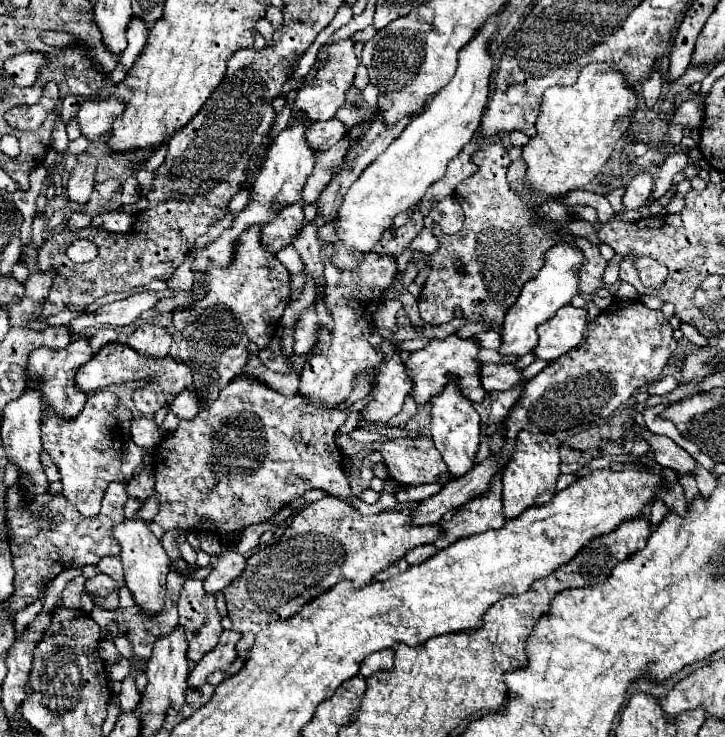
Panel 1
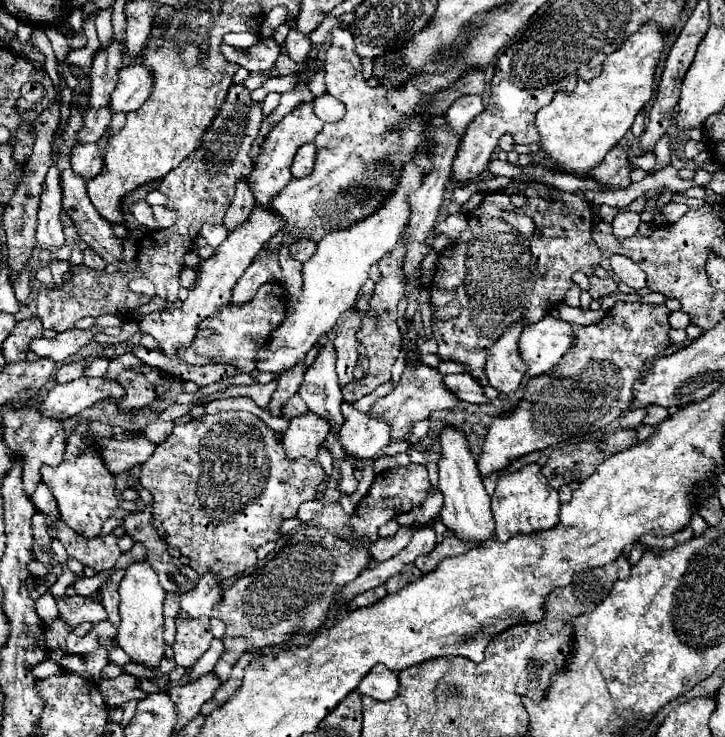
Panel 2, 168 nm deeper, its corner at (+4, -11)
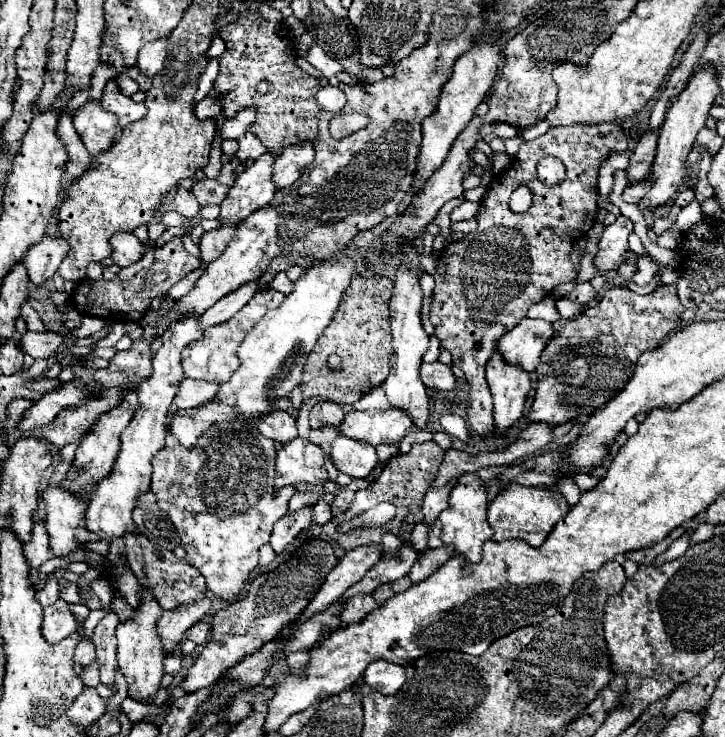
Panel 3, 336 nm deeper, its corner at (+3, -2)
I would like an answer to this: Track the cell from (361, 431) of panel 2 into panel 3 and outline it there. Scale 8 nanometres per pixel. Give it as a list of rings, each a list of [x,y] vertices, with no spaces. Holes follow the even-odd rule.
[[[338,435],[332,443],[332,463],[340,473],[350,475],[352,479],[364,479],[370,475],[370,471],[376,467],[378,457],[376,457],[376,449],[366,445],[366,443],[358,443],[354,439],[348,439],[344,435]]]

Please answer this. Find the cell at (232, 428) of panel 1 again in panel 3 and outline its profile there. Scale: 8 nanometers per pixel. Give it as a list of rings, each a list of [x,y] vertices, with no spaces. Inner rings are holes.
[[[238,419],[238,421],[232,421],[232,423],[222,423],[222,425],[216,425],[212,429],[208,429],[198,445],[194,449],[184,449],[172,435],[166,437],[166,445],[164,449],[160,449],[154,457],[152,457],[152,467],[154,467],[154,473],[152,473],[152,493],[158,497],[158,507],[162,511],[168,513],[168,517],[172,519],[172,523],[176,525],[176,531],[180,535],[180,545],[184,547],[186,551],[186,561],[192,563],[192,567],[196,567],[204,579],[206,579],[206,587],[208,591],[212,591],[220,601],[232,601],[242,589],[244,589],[244,583],[250,579],[252,571],[258,567],[258,549],[268,543],[270,539],[270,533],[272,533],[272,527],[274,523],[284,517],[288,513],[288,501],[290,497],[294,495],[294,489],[292,487],[284,487],[280,493],[276,493],[274,489],[274,463],[276,463],[276,449],[274,449],[274,441],[272,439],[266,439],[264,435],[260,435],[260,431],[256,427],[252,427],[252,423],[244,423],[244,419]]]

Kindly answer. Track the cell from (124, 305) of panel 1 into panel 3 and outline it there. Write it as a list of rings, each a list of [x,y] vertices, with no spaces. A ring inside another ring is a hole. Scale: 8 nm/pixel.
[[[28,331],[20,341],[18,341],[18,347],[26,353],[26,355],[30,355],[30,357],[34,357],[34,359],[48,359],[48,357],[52,357],[54,355],[54,351],[60,347],[64,343],[64,337],[60,335],[60,333],[52,333],[52,331],[48,331],[48,333],[32,333],[32,331]]]

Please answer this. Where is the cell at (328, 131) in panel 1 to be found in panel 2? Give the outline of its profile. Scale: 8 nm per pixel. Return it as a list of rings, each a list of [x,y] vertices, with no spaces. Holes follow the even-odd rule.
[[[303,144],[303,148],[299,148],[299,152],[295,154],[295,160],[291,164],[291,172],[295,178],[303,178],[313,170],[315,164],[315,156],[317,156],[317,148],[315,144]]]

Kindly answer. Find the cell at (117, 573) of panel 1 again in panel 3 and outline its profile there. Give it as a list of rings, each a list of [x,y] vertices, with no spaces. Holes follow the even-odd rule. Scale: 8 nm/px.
[[[108,613],[98,627],[94,629],[94,647],[96,647],[96,659],[100,663],[100,679],[106,687],[110,689],[118,689],[114,673],[118,669],[116,663],[116,625],[118,625],[118,617],[116,613]]]

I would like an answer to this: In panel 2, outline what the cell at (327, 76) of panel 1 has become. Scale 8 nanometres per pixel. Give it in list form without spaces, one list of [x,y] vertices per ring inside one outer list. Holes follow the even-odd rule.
[[[313,100],[311,102],[301,102],[297,104],[267,136],[265,148],[259,154],[259,160],[253,166],[253,172],[249,176],[251,182],[251,190],[255,192],[255,204],[267,204],[271,202],[271,198],[275,194],[279,194],[291,180],[291,164],[293,164],[293,156],[295,152],[307,144],[315,140],[315,134],[319,134],[319,130],[325,126],[325,122],[321,118],[315,116],[313,112]]]

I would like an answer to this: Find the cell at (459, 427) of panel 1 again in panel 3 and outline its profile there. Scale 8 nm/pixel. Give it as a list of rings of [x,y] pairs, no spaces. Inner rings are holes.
[[[474,473],[462,475],[456,483],[456,487],[450,493],[448,509],[444,509],[438,515],[438,521],[442,523],[442,543],[454,545],[454,553],[462,555],[466,563],[478,563],[482,557],[482,545],[484,541],[492,539],[492,529],[486,519],[488,501],[486,501],[486,489],[482,485],[482,479]]]

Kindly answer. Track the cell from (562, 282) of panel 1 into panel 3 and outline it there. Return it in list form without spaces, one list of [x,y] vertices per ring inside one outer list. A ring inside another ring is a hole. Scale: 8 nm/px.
[[[494,353],[486,365],[486,381],[494,397],[496,435],[504,437],[506,431],[522,419],[524,403],[532,387],[530,375],[520,367],[504,363],[504,359]]]

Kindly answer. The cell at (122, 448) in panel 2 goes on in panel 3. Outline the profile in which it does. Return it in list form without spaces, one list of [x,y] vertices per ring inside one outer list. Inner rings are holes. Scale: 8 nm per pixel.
[[[274,409],[270,415],[264,415],[264,419],[260,419],[258,431],[282,445],[298,437],[296,421],[286,411],[280,411],[280,409]]]

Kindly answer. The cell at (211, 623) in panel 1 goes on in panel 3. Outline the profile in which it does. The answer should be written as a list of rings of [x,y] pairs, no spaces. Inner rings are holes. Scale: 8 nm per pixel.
[[[200,621],[200,623],[196,623],[196,625],[192,625],[192,627],[188,629],[186,637],[200,645],[200,643],[206,643],[206,641],[208,641],[208,633],[210,633],[210,627]]]

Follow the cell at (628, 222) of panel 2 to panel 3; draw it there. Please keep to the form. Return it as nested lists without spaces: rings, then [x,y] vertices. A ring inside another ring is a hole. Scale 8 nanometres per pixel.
[[[618,215],[618,219],[604,227],[604,235],[598,243],[598,253],[594,255],[596,275],[604,275],[606,271],[616,271],[620,263],[624,263],[624,255],[630,251],[628,235],[632,233],[632,221]]]

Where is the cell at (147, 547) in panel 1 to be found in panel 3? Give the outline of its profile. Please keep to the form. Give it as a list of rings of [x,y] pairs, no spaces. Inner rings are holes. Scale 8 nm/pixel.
[[[150,591],[140,593],[142,603],[136,609],[134,617],[128,619],[126,623],[120,623],[116,633],[118,633],[118,665],[122,675],[126,677],[128,683],[128,697],[140,703],[148,703],[160,689],[160,679],[164,675],[164,653],[162,653],[162,643],[156,633],[156,621],[160,619],[162,611],[156,599],[152,597]]]

